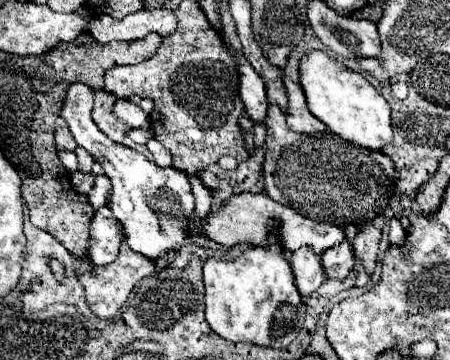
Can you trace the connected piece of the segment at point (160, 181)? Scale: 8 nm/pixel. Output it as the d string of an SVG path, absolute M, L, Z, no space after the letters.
M71 84L59 108L59 116L67 122L69 128L63 126L55 130L55 142L65 150L75 150L79 144L93 156L95 162L101 164L113 186L113 200L109 208L115 214L115 218L123 224L125 242L133 252L155 260L171 248L183 246L187 240L187 222L195 212L195 198L191 194L187 176L175 168L161 168L149 162L137 150L107 138L91 120L91 110L93 90L85 84Z

